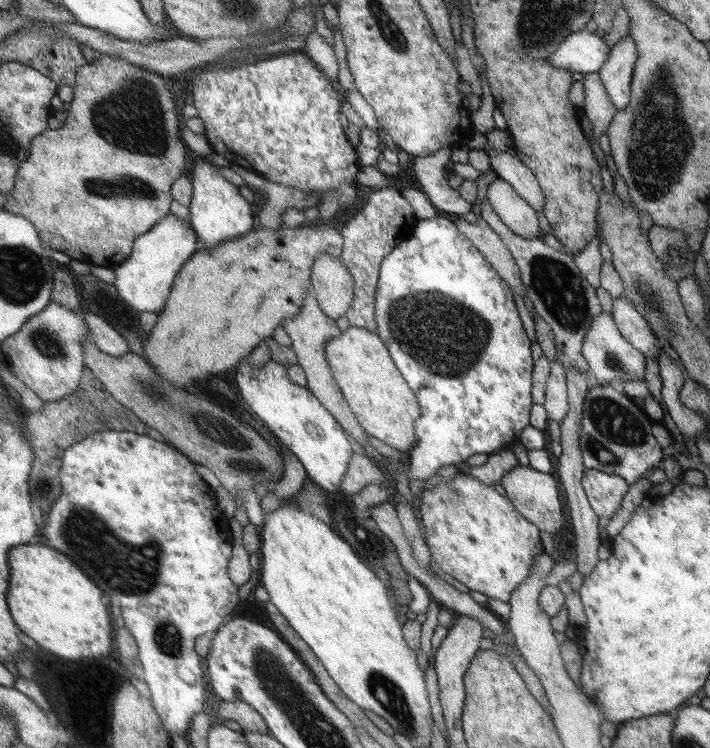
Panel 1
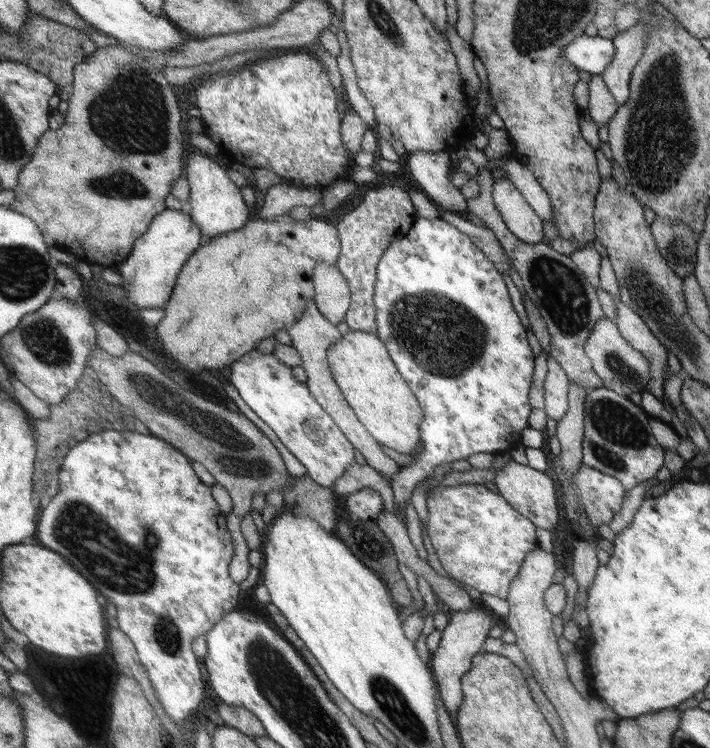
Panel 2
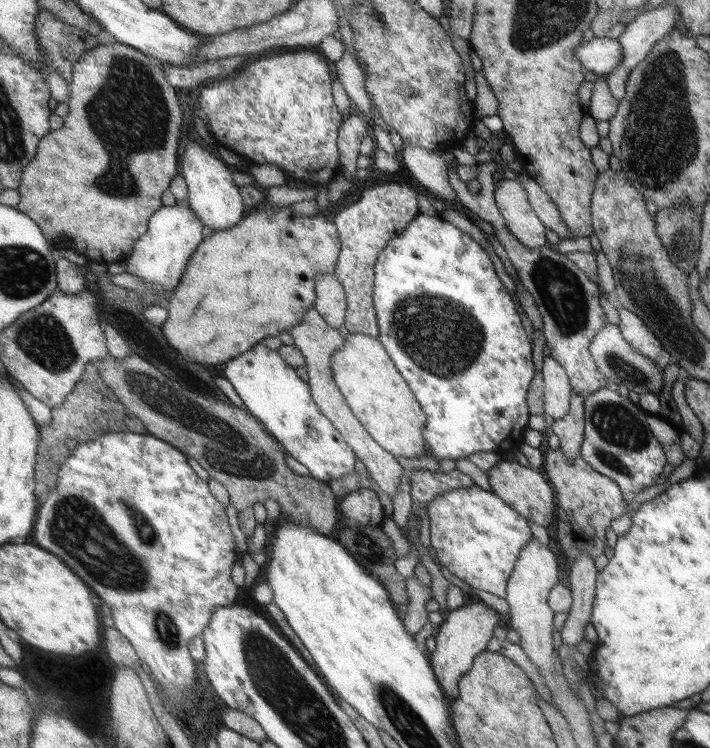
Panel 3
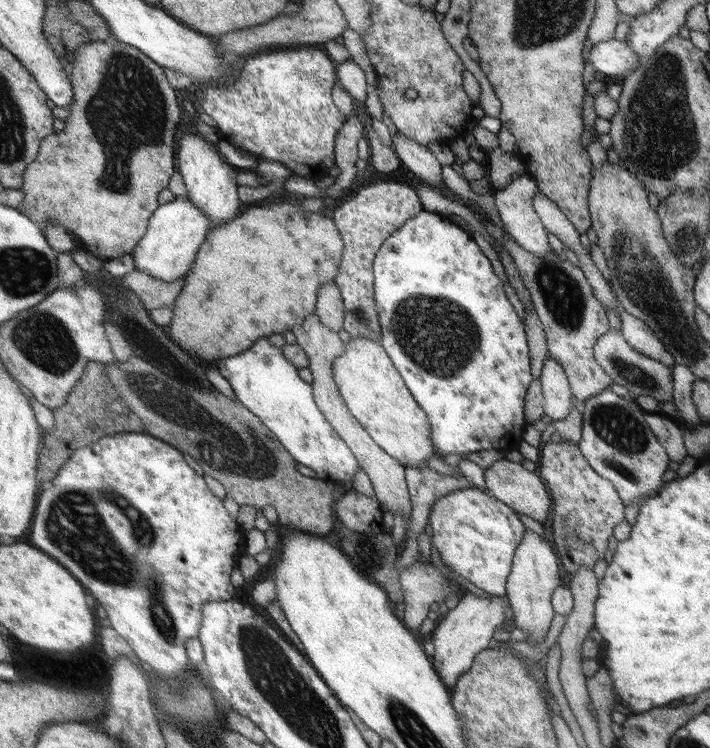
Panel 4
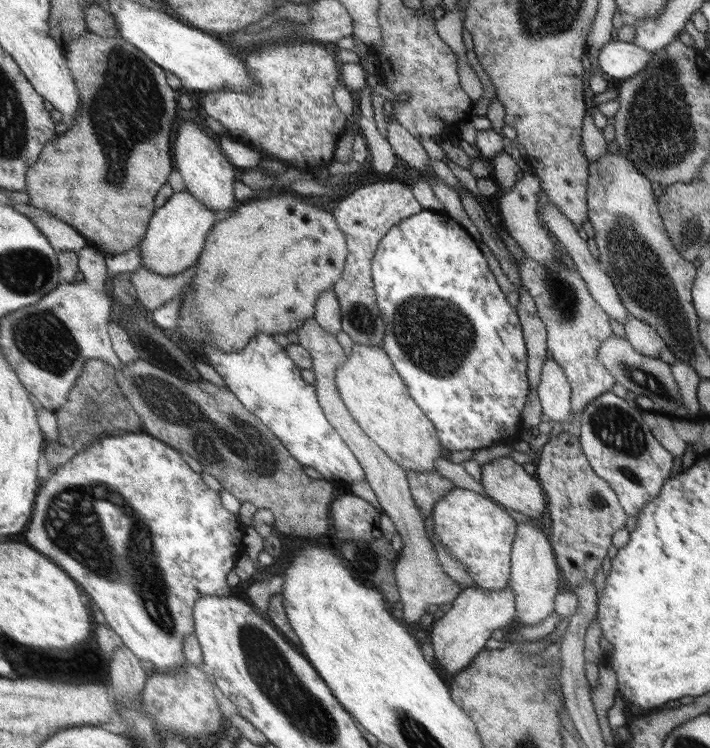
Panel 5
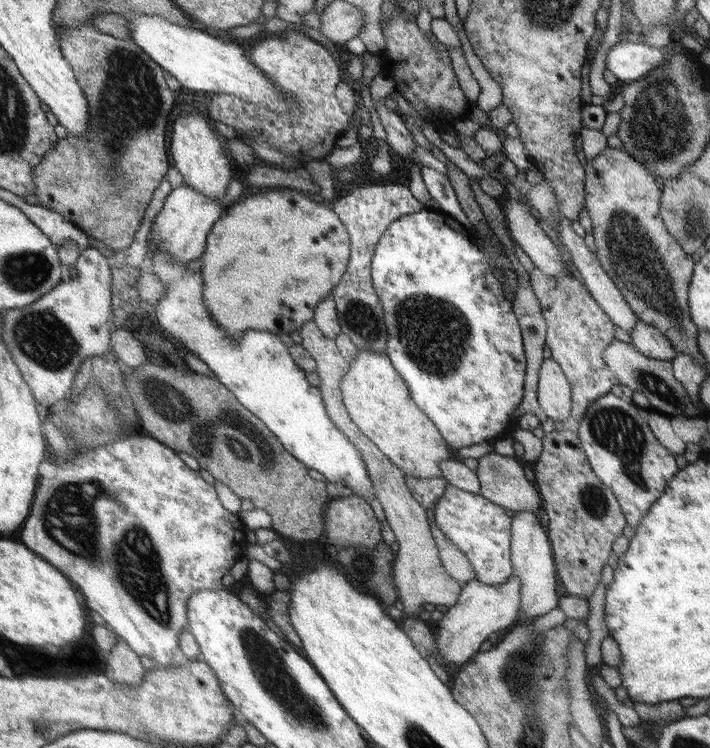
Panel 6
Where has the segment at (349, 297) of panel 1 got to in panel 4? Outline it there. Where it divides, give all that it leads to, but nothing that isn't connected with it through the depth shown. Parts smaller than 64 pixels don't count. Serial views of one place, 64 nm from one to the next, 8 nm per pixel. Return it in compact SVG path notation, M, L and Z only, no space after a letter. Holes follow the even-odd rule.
M331 283L322 284L318 288L317 303L314 305L314 313L323 325L331 332L339 332L342 329L342 320L345 318L345 304L338 285Z

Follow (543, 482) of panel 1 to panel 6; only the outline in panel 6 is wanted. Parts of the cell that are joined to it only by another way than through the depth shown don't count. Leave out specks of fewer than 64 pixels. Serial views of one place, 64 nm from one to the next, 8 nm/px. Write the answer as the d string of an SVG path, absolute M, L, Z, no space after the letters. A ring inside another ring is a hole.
M490 452L479 457L477 462L477 469L474 473L480 484L478 493L481 496L514 513L521 511L537 514L541 510L541 502L536 487L523 475L523 470L519 463L515 461L515 457Z

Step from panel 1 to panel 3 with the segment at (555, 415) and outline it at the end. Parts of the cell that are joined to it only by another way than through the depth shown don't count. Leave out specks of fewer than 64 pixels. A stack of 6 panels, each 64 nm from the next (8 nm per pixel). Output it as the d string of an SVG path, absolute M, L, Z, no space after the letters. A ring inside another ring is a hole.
M549 356L543 359L541 373L544 414L558 421L567 414L567 408L570 408L572 394L567 384L568 377L562 365Z

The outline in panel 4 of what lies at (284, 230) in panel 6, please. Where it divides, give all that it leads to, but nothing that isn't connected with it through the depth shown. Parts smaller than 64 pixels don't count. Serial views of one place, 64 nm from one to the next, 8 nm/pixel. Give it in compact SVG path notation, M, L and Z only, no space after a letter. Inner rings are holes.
M272 199L269 204L246 205L233 219L211 229L194 257L193 266L182 278L183 288L170 306L173 318L167 327L171 340L186 354L191 352L210 361L246 351L257 339L291 331L314 313L318 288L334 281L344 251L337 226L321 212L309 212L280 199Z

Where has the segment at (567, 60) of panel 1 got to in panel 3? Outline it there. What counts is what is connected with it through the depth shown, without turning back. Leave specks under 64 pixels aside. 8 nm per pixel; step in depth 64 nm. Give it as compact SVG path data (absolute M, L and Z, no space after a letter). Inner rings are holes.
M609 37L585 42L574 53L589 72L598 76L605 76L613 71L620 63L622 54L621 45Z

